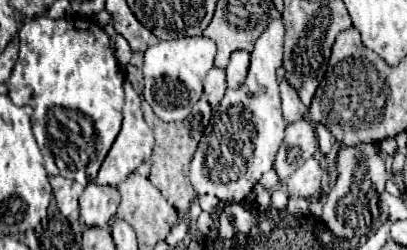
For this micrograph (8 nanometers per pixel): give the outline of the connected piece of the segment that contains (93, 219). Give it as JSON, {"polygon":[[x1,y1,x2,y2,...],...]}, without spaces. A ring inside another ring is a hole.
{"polygon":[[88,184,80,196,80,220,86,226,106,228,120,204,120,192,116,186]]}

